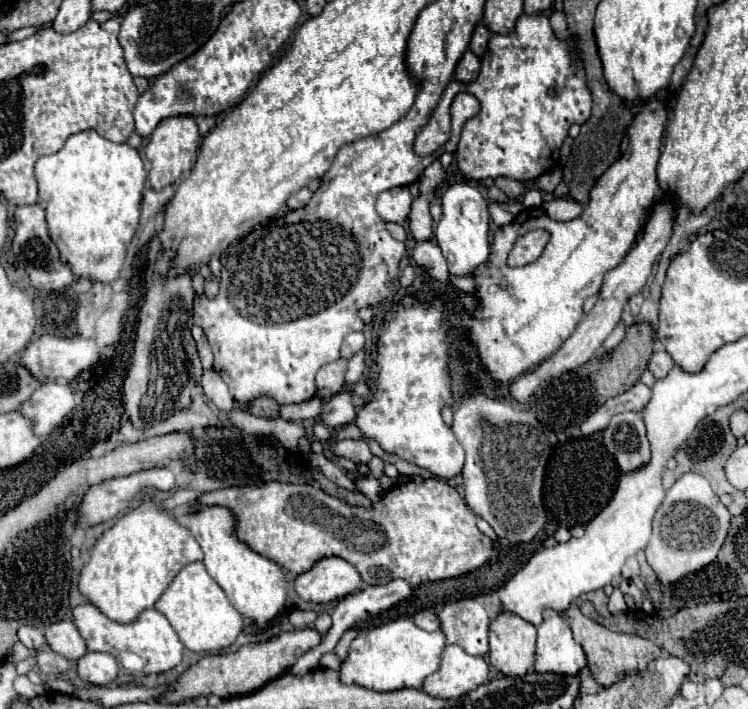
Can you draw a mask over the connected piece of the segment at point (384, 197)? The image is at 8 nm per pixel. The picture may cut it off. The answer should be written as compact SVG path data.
M407 186L391 188L377 198L377 212L385 222L405 224L409 212L411 212L411 200L413 198L411 198Z

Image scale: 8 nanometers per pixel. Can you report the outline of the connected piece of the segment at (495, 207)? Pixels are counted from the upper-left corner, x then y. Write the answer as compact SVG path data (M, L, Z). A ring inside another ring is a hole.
M491 202L491 204L489 204L489 216L491 216L491 220L493 220L497 226L509 224L509 222L513 220L513 216L511 216L505 208L501 208L499 204L495 204L495 202Z

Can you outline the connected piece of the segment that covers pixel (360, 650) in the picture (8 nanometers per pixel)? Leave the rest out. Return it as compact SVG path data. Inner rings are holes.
M393 620L381 628L359 634L341 662L339 676L343 684L357 684L377 692L391 692L401 688L421 690L423 680L439 668L439 660L445 648L443 632L427 632L413 624L413 620Z

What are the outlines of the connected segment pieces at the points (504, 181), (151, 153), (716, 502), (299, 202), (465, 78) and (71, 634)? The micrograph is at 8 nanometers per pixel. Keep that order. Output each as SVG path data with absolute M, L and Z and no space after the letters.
M497 178L497 180L495 180L495 186L501 188L509 198L519 198L519 196L525 192L523 182L511 180L511 178Z
M175 116L163 120L151 134L145 148L145 156L151 162L149 168L151 188L161 190L169 184L175 184L181 176L185 176L195 164L197 150L199 150L199 132L197 132L197 120L193 116Z
M683 474L667 490L667 496L653 518L653 534L645 548L647 562L663 584L675 584L717 558L729 526L731 514L711 490L711 484L701 474Z
M303 188L303 190L299 190L295 196L291 196L291 200L287 200L287 206L289 206L291 210L303 208L303 206L311 200L311 196L313 196L313 192L311 192L309 188Z
M467 50L463 54L463 60L459 60L459 64L455 68L455 80L463 82L463 84L473 82L477 78L477 74L479 74L479 66L481 66L479 58L471 50Z
M59 620L45 630L45 640L49 648L67 658L67 660L79 660L81 656L87 654L87 644L83 644L83 636L79 636L79 630L71 620Z

